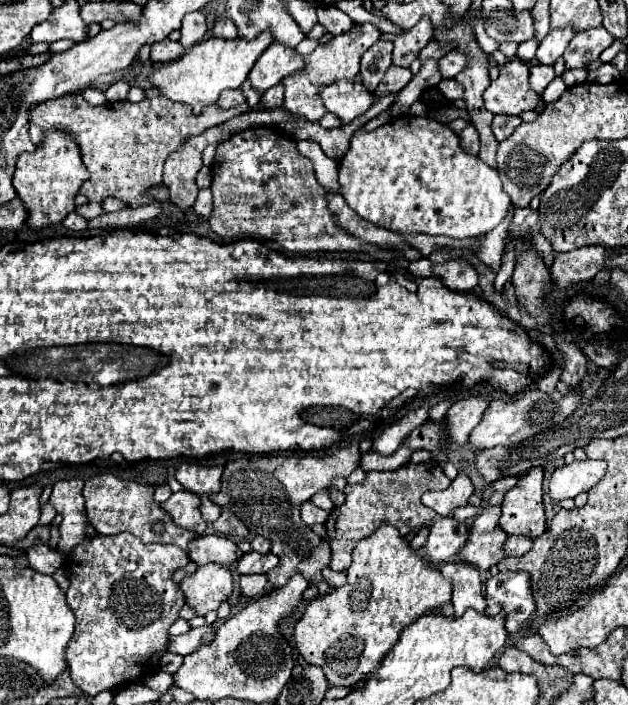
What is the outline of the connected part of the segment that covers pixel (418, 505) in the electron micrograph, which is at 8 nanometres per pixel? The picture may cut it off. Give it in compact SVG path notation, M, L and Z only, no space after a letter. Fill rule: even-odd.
M406 463L396 471L368 471L366 479L358 485L346 485L346 501L330 511L326 521L328 543L332 549L330 569L346 571L352 565L352 551L358 541L372 535L382 523L394 525L402 537L420 525L430 525L436 513L422 505L420 497L430 489L446 489L450 479L436 463Z

